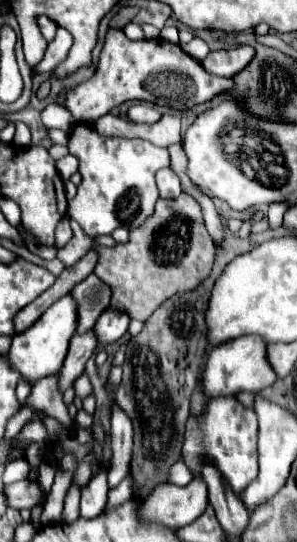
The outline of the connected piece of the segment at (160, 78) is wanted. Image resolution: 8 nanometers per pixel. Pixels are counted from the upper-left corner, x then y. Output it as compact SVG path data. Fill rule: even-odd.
M108 29L104 49L96 73L90 81L76 85L66 97L66 109L74 115L76 121L96 121L106 115L112 107L122 105L124 101L150 101L154 105L166 105L178 111L192 109L206 101L212 101L220 93L234 89L234 81L226 77L210 75L202 69L200 61L194 61L180 45L162 41L162 39L140 39L132 41L124 35L122 29Z

